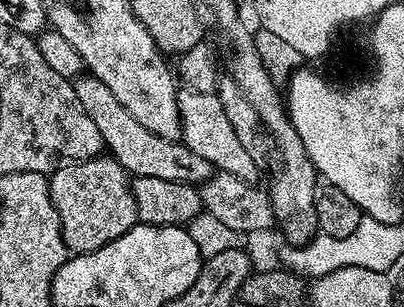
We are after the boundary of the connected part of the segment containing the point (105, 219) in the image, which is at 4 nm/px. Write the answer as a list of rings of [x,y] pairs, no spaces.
[[[108,154],[91,156],[87,160],[78,160],[76,164],[62,164],[56,172],[48,177],[49,197],[53,200],[55,210],[59,214],[61,236],[65,239],[65,247],[70,253],[94,252],[107,242],[127,234],[134,224],[138,223],[137,207],[131,187],[131,177],[119,162]]]

